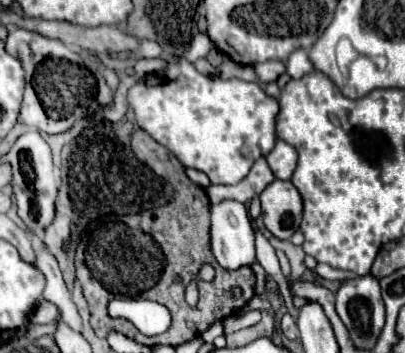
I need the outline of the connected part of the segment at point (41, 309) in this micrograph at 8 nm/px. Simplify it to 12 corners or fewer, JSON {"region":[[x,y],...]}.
{"region":[[39,303],[29,323],[51,323],[55,309],[49,303]]}

